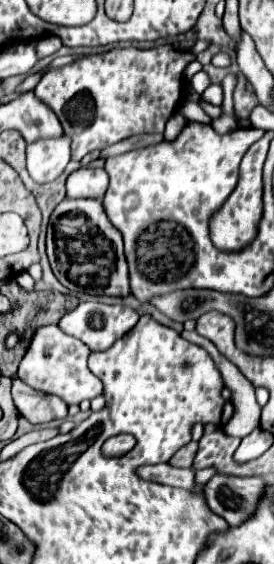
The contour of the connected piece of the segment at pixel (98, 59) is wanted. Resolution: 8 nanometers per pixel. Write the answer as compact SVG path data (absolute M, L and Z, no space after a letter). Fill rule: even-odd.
M158 45L152 49L110 49L106 53L82 57L66 67L50 69L42 75L40 83L34 87L36 97L52 107L58 115L64 133L72 139L72 159L80 161L86 153L94 149L104 149L122 139L142 133L164 133L164 125L176 107L188 95L188 83L184 81L184 69L196 59L190 51L178 51L172 45Z

